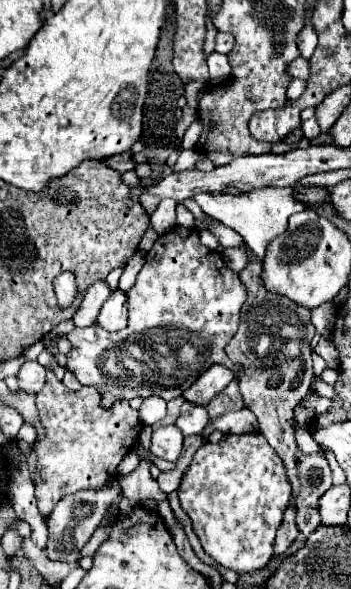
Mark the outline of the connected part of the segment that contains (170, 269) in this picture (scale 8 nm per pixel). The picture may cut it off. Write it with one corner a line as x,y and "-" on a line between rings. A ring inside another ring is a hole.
174,227
172,231
160,235
160,237
156,239
154,247
152,247
152,249
148,251
148,255
146,255
146,263
144,263
142,271
138,273
136,283
130,287
130,291
126,291
126,297
128,297
128,307
130,307
130,323
128,323
128,327
126,327
124,331
110,333
110,331
106,331
106,329
100,329
98,325
90,325
90,327
84,327
84,329
76,327
72,333
66,335
68,341
70,341
70,345
72,345
70,353
66,355
66,357
68,357
66,367
76,375
76,379
78,379
82,385
92,385
92,387
100,389
100,393
104,393
104,403
106,403
106,405
112,405
116,399
134,399
134,397
146,399
146,397
152,397
152,395
158,395
158,397
162,397
162,399
166,399
166,401
176,399
176,395
180,395
182,391
188,389
188,381
194,381
194,379
198,377
198,371
206,371
206,369
208,369
210,365
214,365
214,363
222,363
222,365
226,365
228,369
232,369
234,373
238,371
238,365
234,365
234,363
226,357
224,347
226,347
226,343
232,339
232,333
236,333
236,325
238,325
238,321
240,321
240,307
242,307
244,301
246,301
246,289
244,289
244,285
240,283
238,275
224,263
224,259
220,257
220,253
216,253
216,251
212,251
212,249
200,245
200,241
198,241
198,231
196,231
196,229
-
156,347
170,347
172,351
168,349
168,355
164,355
164,353
158,353

